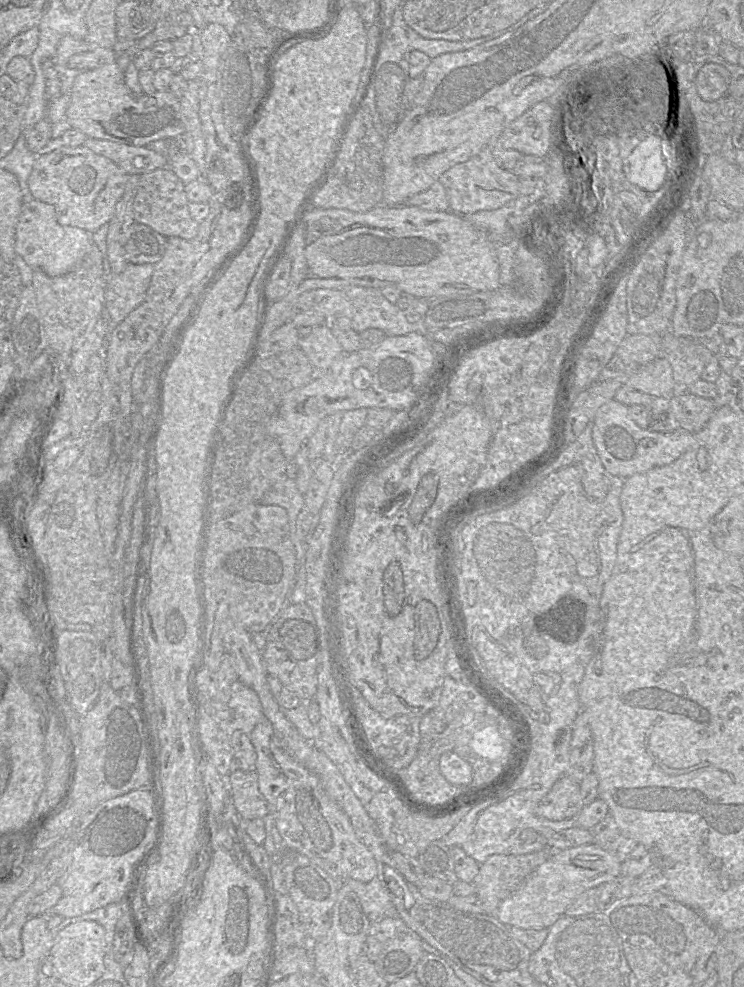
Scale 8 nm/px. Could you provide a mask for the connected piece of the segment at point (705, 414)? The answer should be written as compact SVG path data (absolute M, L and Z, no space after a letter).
M689 392L670 396L669 411L679 423L678 430L698 432L709 421L715 408L713 400Z

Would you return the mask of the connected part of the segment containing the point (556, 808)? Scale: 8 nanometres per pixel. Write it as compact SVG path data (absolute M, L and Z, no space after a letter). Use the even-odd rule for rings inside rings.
M565 774L541 799L536 814L550 821L561 821L576 818L583 807L579 783Z

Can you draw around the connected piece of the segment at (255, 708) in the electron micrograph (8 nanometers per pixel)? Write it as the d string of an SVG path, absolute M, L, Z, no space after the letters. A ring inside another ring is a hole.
M235 681L226 704L233 712L231 721L219 722L221 728L231 735L235 730L249 734L262 721L268 721L262 711L257 694L248 686Z

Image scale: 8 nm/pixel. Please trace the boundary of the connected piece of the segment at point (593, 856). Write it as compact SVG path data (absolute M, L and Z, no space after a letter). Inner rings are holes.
M596 844L554 851L551 857L534 870L517 891L498 907L495 917L506 926L526 930L550 928L567 908L585 891L621 876L621 863L605 848Z

